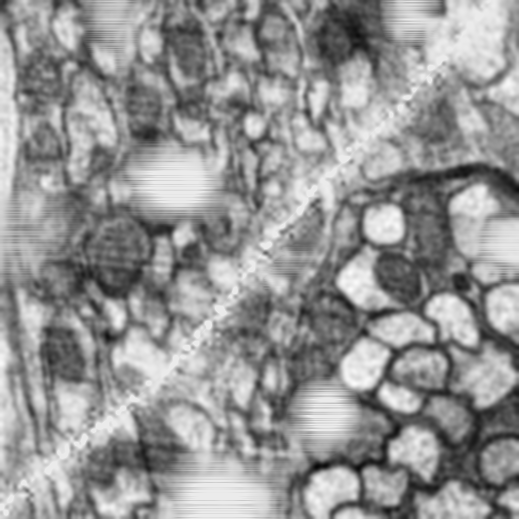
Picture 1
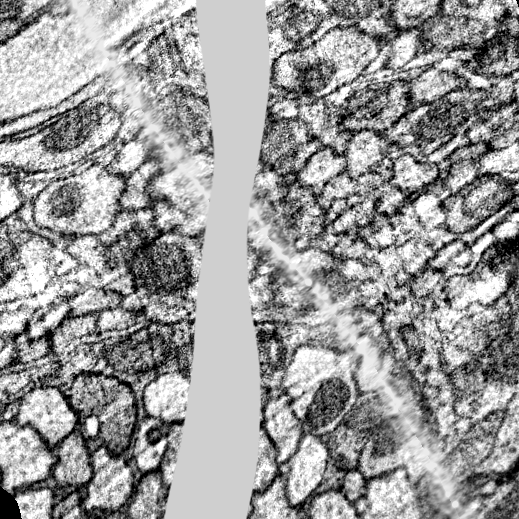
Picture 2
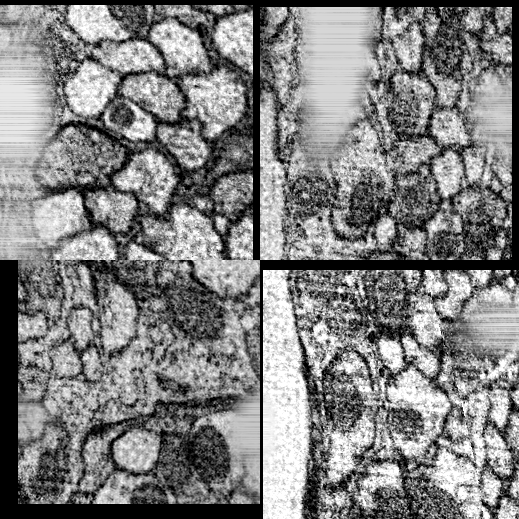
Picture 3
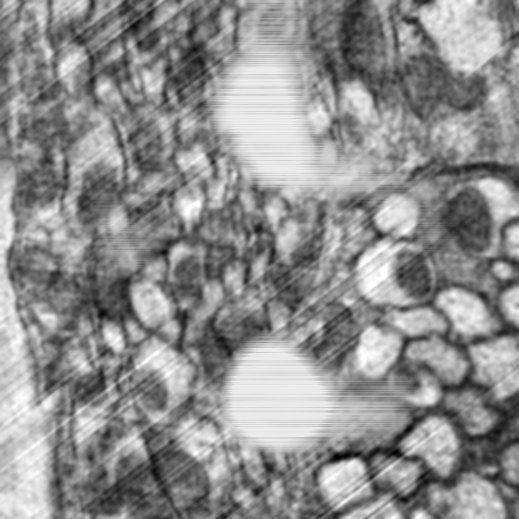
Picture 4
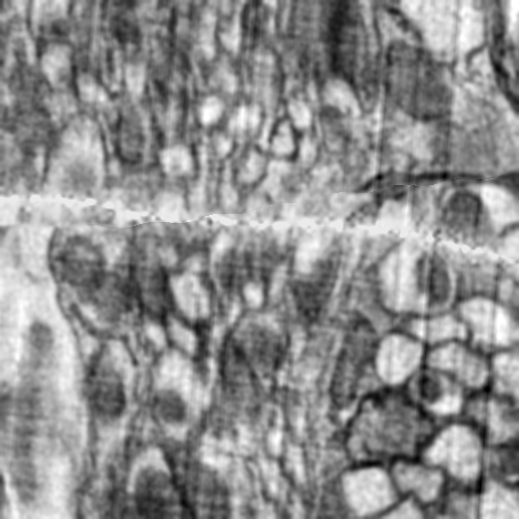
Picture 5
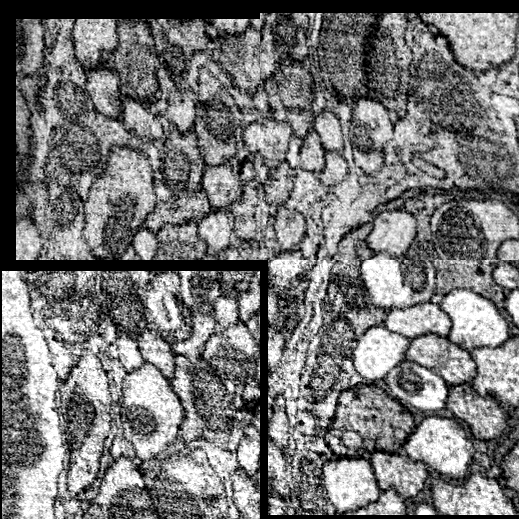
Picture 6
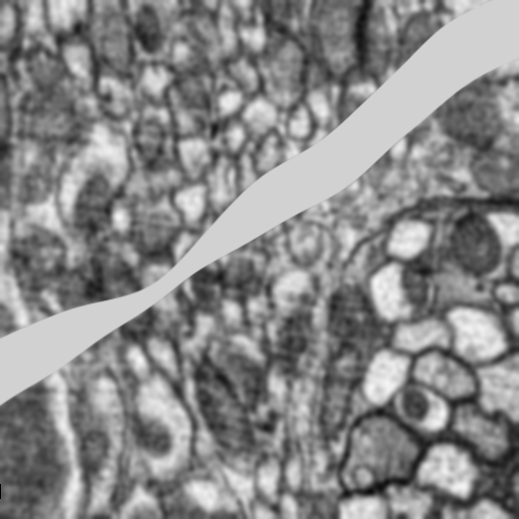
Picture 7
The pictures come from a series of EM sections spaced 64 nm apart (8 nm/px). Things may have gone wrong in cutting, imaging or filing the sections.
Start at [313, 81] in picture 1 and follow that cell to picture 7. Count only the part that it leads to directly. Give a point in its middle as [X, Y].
[316, 99]

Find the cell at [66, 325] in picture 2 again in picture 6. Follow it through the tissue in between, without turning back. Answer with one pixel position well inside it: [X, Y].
[274, 464]

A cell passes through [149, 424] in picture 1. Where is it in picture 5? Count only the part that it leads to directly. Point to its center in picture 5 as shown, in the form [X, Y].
[218, 485]

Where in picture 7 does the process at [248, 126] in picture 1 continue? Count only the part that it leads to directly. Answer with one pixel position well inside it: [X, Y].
[236, 136]

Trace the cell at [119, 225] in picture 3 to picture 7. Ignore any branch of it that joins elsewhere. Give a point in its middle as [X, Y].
[418, 506]

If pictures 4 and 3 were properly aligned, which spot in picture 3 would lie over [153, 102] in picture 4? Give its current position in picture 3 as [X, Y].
[411, 79]

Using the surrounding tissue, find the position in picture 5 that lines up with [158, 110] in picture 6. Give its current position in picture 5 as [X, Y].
[112, 92]

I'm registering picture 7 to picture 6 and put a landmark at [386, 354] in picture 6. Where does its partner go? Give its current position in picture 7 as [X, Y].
[390, 379]

